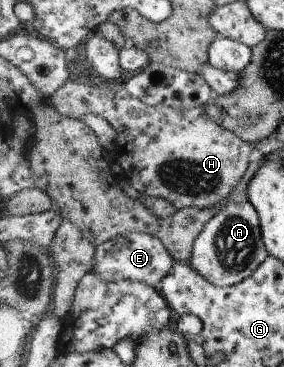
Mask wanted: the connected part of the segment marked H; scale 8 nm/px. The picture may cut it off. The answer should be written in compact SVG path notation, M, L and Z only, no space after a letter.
M87 80L78 83L68 81L51 95L49 105L72 119L82 119L84 115L96 113L110 121L119 134L118 145L114 150L115 160L120 163L132 186L146 196L172 201L178 210L193 206L210 208L224 203L235 191L238 183L241 183L249 166L253 150L251 145L234 135L231 130L221 127L205 108L176 108L165 104L150 106L133 97L122 84L100 87L90 85Z

